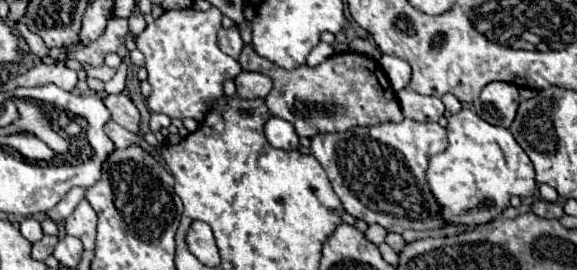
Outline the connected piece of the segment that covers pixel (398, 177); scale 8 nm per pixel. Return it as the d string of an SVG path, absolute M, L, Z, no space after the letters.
M416 120L358 126L334 134L320 132L310 138L310 154L326 170L344 210L366 224L380 224L398 234L408 228L430 232L444 226L440 222L440 206L436 206L424 182L428 156L438 154L444 146L448 146L448 138L440 124Z

